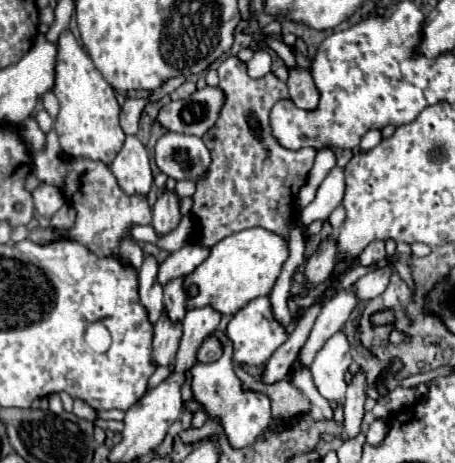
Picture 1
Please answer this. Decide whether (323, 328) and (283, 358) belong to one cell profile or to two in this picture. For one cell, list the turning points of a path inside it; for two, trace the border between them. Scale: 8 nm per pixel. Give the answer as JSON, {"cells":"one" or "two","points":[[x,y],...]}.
{"cells":"two","points":[[298,357],[301,348],[305,345],[313,329],[318,313],[321,311],[322,302]]}

